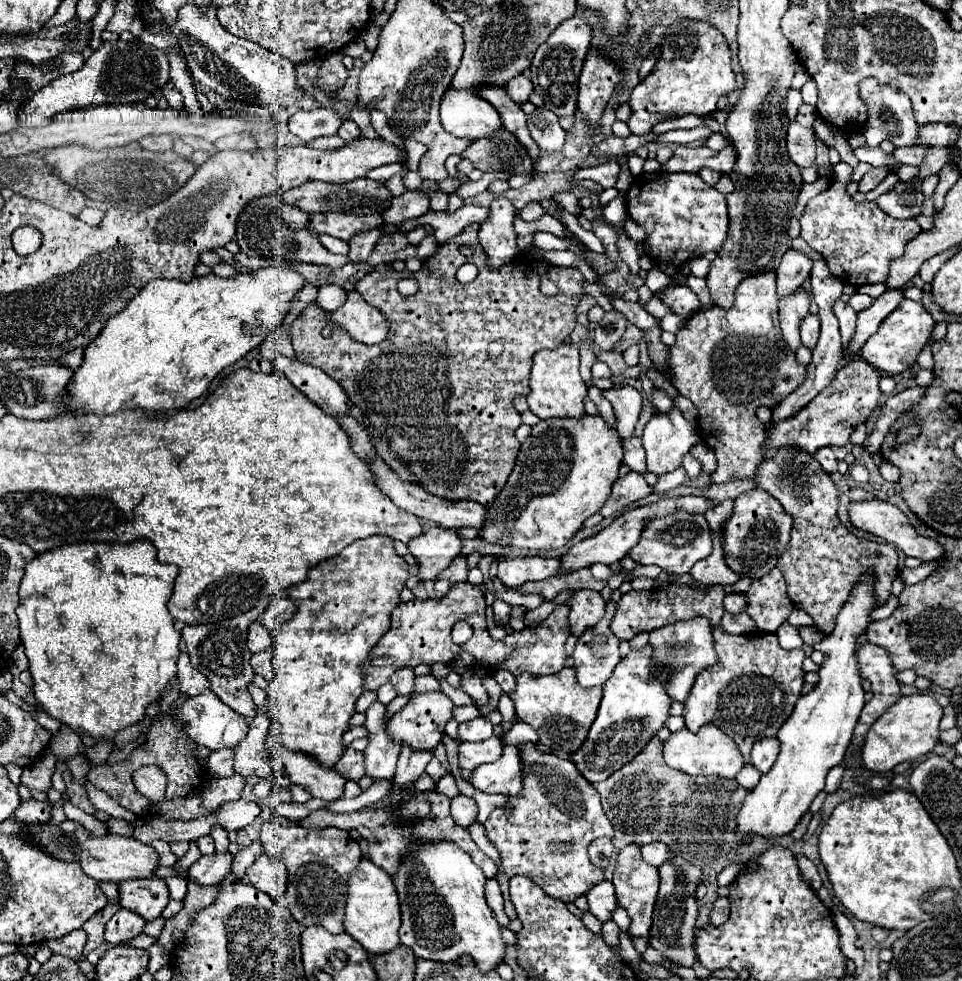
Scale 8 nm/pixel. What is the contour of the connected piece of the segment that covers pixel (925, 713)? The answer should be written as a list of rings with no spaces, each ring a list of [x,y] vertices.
[[[931,695],[901,697],[867,731],[863,749],[861,749],[863,767],[875,773],[885,773],[907,759],[921,761],[939,743],[941,715],[943,715],[943,709]]]

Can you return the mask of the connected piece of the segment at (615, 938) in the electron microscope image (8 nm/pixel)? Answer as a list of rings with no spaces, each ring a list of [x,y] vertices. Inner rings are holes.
[[[607,921],[607,923],[603,923],[603,929],[601,929],[601,937],[605,939],[605,943],[609,945],[609,947],[613,947],[615,949],[615,953],[621,957],[621,951],[619,951],[619,927],[617,927],[617,923],[615,921]]]

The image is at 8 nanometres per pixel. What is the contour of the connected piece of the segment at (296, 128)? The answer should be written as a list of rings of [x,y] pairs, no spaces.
[[[319,107],[313,111],[297,111],[289,119],[289,131],[301,137],[305,143],[311,143],[319,137],[337,135],[343,119],[345,117],[337,109],[331,109],[331,107]]]

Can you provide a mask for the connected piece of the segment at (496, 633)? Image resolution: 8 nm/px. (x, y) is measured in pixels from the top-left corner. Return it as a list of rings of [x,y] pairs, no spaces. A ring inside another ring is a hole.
[[[487,606],[486,617],[487,627],[492,638],[495,639],[495,641],[503,640],[507,632],[505,629],[498,629],[498,627],[494,624],[493,608],[491,606]]]

